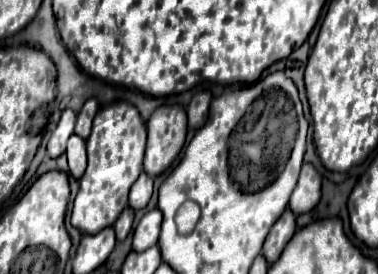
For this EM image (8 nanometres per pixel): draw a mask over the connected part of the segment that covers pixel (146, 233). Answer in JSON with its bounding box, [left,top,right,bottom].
[133,208,163,252]

